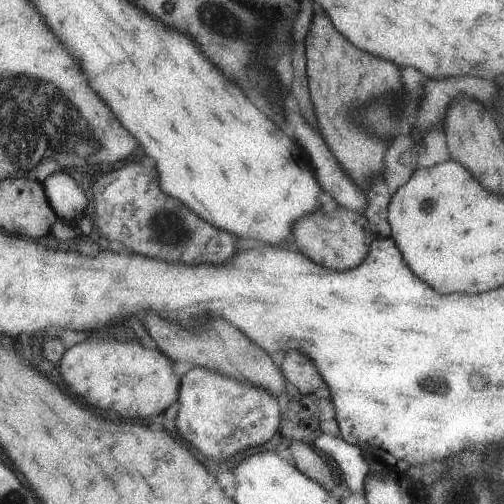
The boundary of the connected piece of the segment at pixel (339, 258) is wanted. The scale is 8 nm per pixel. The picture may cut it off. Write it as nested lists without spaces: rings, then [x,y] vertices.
[[[341,206],[333,213],[322,208],[309,216],[303,216],[295,222],[293,235],[298,250],[305,256],[325,268],[343,272],[361,266],[371,250],[372,243],[378,237],[365,214]]]

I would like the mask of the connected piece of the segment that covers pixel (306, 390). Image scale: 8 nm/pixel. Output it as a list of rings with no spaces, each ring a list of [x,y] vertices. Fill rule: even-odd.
[[[301,350],[286,353],[280,368],[286,379],[303,394],[315,394],[323,386],[324,378],[317,363]]]

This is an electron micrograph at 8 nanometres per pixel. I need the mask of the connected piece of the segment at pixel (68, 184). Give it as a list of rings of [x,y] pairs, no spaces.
[[[63,171],[56,172],[47,177],[44,186],[51,206],[63,221],[73,222],[85,216],[89,208],[89,196],[73,176]]]

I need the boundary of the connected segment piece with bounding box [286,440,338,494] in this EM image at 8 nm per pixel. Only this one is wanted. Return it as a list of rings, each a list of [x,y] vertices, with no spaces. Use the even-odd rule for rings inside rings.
[[[295,440],[286,455],[289,459],[292,459],[303,474],[322,484],[327,491],[337,494],[337,482],[335,481],[335,476],[333,476],[334,474],[331,474],[330,466],[323,462],[323,458],[317,454],[317,450],[313,450],[310,444]]]

